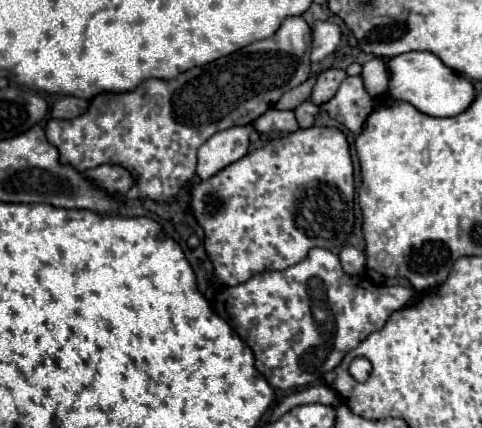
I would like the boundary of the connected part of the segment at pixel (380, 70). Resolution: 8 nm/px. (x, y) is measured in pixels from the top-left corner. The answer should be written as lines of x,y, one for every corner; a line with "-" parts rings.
378,57
370,59
362,69
362,79
370,95
378,97
386,93
388,83
390,83
390,71
386,67
386,59
378,59

